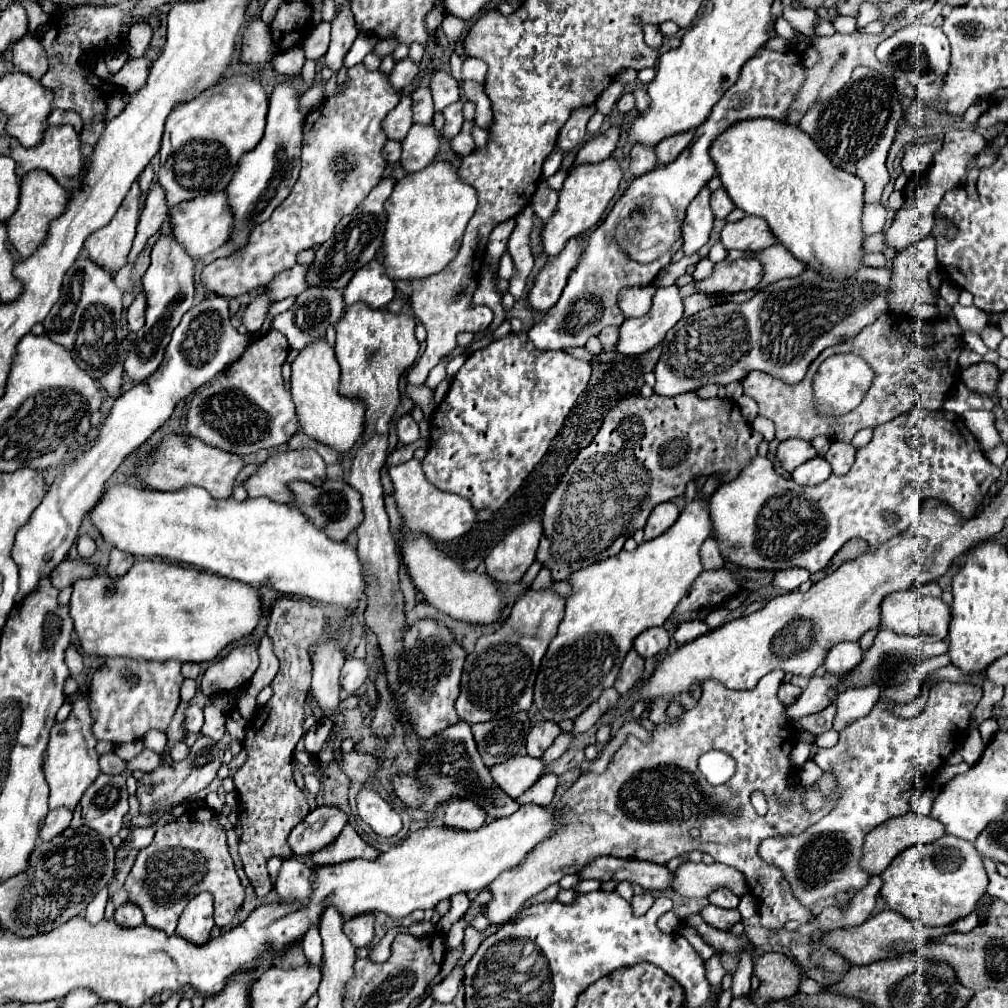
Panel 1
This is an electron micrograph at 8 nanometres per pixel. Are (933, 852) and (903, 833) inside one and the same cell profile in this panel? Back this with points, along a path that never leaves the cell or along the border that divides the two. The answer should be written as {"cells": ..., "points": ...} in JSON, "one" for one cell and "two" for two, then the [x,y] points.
{"cells":"two","points":[[881,876],[881,873],[887,869],[891,861],[899,853],[913,845],[932,843],[943,837],[944,834]]}

